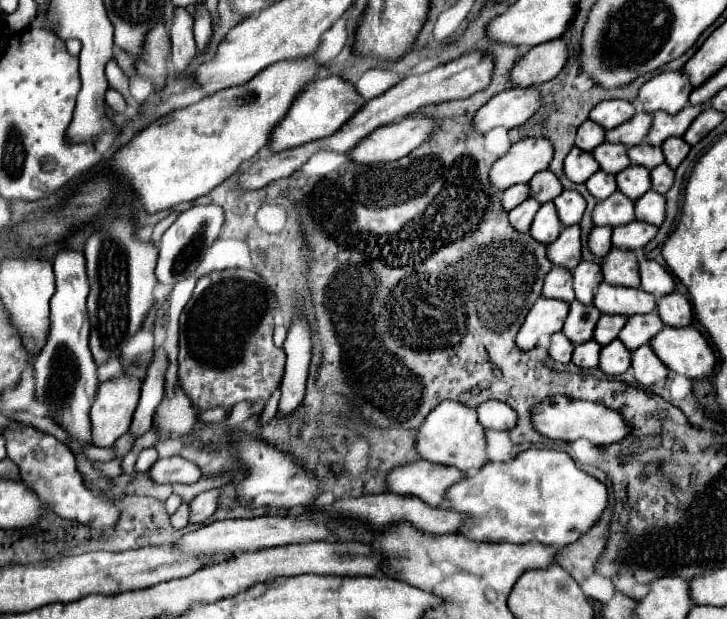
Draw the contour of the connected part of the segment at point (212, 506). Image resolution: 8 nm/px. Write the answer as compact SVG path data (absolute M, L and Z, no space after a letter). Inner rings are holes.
M209 489L209 491L199 493L191 501L191 519L189 519L189 523L203 523L203 521L207 521L213 515L213 511L217 509L217 505L219 505L221 491L223 489Z

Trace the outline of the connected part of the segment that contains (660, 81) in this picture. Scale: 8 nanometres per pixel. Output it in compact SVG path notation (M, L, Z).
M661 71L639 89L637 99L647 113L679 113L689 103L691 91L691 81L681 71Z

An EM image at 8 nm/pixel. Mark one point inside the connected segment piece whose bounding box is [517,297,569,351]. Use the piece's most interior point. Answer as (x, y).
(546, 317)

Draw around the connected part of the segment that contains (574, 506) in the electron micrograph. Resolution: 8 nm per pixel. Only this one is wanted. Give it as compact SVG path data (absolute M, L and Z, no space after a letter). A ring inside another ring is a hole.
M527 449L519 453L509 463L487 463L475 475L465 477L463 481L455 483L447 491L445 507L471 513L471 519L461 527L461 535L467 535L475 541L489 541L489 543L529 543L539 541L545 545L565 547L579 537L583 537L593 523L601 517L607 509L607 489L595 477L583 473L573 459L563 451L553 449Z

